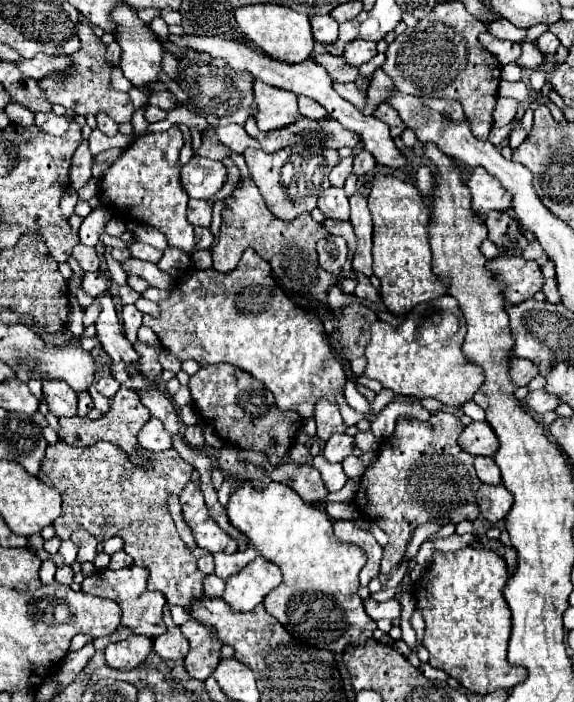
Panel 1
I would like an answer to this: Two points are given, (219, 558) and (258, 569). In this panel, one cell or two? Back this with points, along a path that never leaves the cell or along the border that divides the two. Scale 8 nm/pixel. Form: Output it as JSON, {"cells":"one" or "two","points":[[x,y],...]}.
{"cells":"two","points":[[225,582],[232,575],[235,575],[236,573],[239,573],[242,569],[244,569],[246,565],[249,565],[250,561],[253,561],[259,554]]}

